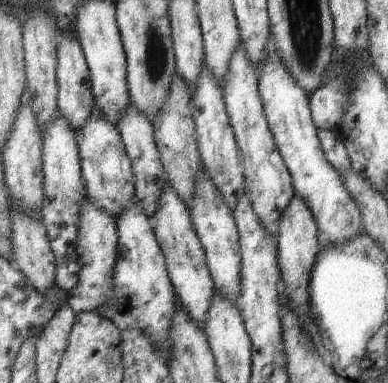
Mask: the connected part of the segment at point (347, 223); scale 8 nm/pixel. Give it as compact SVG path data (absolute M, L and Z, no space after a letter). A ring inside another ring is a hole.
M269 37L266 57L260 63L256 76L258 96L268 130L291 176L294 195L302 199L305 207L313 216L319 235L319 244L323 242L335 245L345 243L362 230L359 210L351 196L345 191L339 173L329 165L318 144L317 129L310 116L308 97L293 81L284 65L281 65L280 58L276 56L271 43L272 39Z

